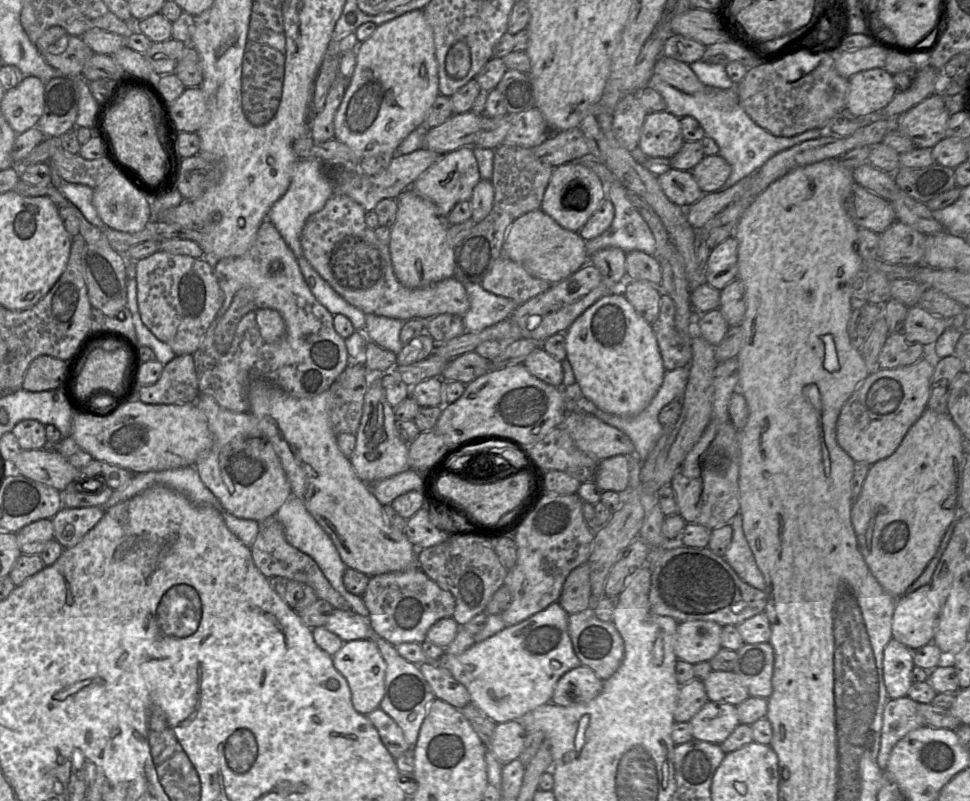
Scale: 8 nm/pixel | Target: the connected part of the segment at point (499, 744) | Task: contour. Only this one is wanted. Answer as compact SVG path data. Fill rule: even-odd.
M517 721L496 724L491 750L495 758L506 765L520 757L527 735L525 728Z

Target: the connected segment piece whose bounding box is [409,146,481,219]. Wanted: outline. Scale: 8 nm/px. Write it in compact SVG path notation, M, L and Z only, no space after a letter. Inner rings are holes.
M464 146L441 155L409 188L433 202L440 215L446 219L457 203L470 200L473 189L480 180L480 172L473 147Z

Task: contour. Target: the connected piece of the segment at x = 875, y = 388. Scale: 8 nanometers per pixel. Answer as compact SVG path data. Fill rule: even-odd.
M927 350L925 356L911 366L872 370L841 409L836 424L836 439L839 446L855 462L866 462L869 465L892 455L901 444L909 428L927 409L934 368L935 356Z

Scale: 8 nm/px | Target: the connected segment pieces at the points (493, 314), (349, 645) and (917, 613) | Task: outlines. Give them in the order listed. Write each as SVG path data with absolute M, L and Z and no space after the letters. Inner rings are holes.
M462 283L467 292L470 307L462 316L465 332L476 333L506 318L518 304L503 296L486 291L480 283Z
M370 639L344 642L332 658L334 667L348 682L354 709L367 716L380 708L379 705L385 694L386 663L376 643Z
M930 584L897 599L892 619L893 638L911 650L933 642L938 624L938 596Z

